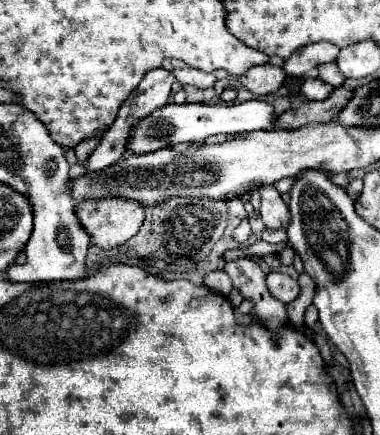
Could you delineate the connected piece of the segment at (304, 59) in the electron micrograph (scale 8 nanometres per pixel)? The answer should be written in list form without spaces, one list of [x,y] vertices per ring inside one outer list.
[[[316,42],[310,46],[304,46],[300,50],[296,50],[286,64],[282,66],[286,74],[290,76],[304,76],[306,72],[310,72],[312,68],[326,64],[326,62],[336,62],[340,48],[336,48],[334,44],[328,42]]]

